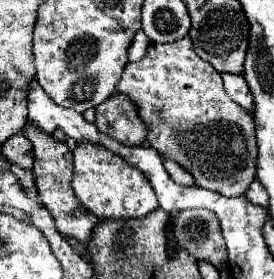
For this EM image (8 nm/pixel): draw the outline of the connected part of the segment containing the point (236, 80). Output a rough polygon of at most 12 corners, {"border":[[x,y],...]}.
{"border":[[221,73],[227,95],[253,111],[251,89],[243,75]]}

